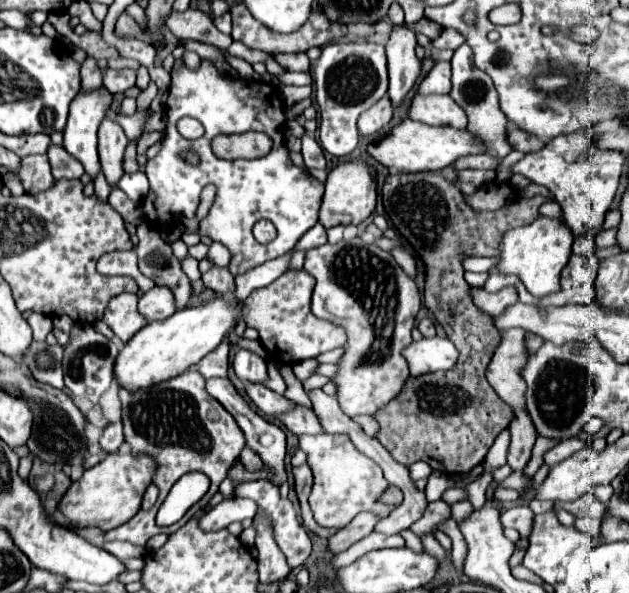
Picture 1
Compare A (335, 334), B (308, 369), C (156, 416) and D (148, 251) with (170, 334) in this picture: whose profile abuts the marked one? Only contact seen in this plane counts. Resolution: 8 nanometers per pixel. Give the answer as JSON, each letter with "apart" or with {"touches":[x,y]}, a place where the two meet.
{"A":{"touches":[242,310]},"B":"apart","C":{"touches":[154,384]},"D":{"touches":[185,308]}}

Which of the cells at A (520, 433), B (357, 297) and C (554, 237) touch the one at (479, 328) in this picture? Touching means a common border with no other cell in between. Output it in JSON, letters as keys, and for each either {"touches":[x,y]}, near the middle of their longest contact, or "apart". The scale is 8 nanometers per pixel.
{"A":{"touches":[512,417]},"B":{"touches":[393,397]},"C":{"touches":[514,228]}}

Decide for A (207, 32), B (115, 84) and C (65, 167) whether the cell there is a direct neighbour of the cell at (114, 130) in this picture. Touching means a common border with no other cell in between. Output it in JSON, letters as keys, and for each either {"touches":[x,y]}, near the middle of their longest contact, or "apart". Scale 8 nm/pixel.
{"A":"apart","B":"apart","C":"apart"}

